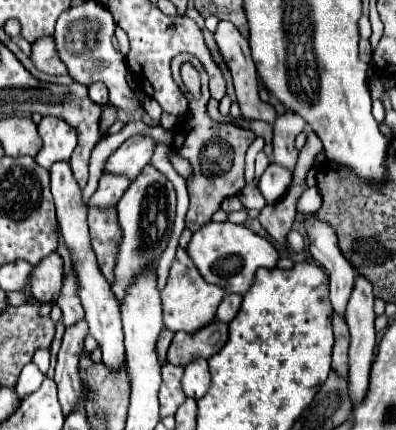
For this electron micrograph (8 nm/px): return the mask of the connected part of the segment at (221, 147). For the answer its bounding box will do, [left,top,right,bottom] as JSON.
[173,83,255,231]

